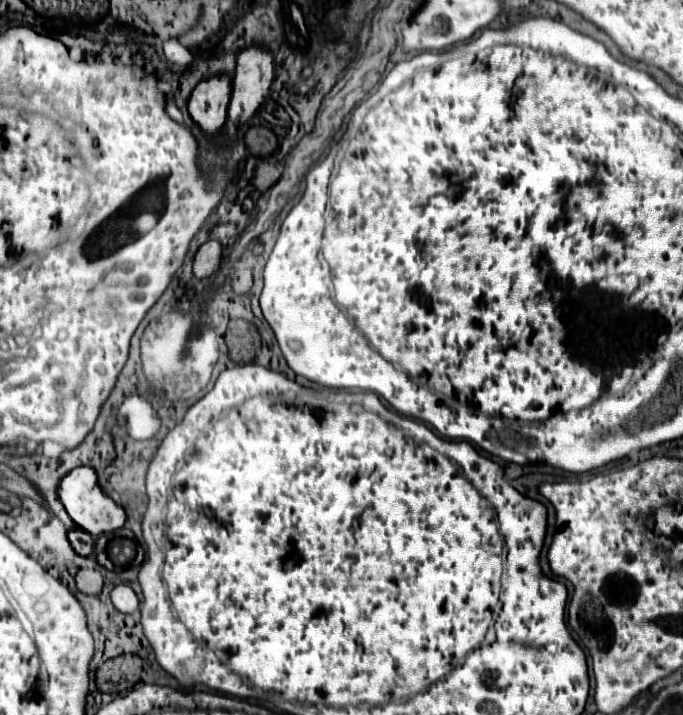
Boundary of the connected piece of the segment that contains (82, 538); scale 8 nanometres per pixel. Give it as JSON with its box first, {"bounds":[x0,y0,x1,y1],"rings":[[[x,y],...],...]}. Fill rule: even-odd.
{"bounds":[70,529,94,557],"rings":[[[72,529],[70,531],[70,543],[72,543],[72,547],[82,555],[82,557],[92,557],[94,553],[94,539],[86,533],[86,531],[82,531],[82,529]]]}

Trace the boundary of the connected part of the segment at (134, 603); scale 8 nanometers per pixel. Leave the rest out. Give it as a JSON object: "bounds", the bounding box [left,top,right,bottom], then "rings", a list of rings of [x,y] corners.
{"bounds":[112,585,140,613],"rings":[[[116,585],[112,589],[112,603],[122,613],[134,613],[140,607],[138,595],[128,585]]]}

